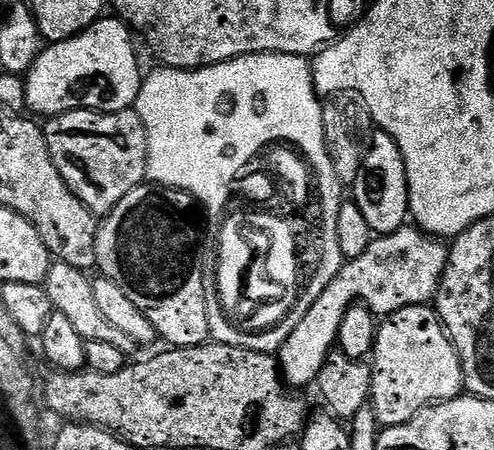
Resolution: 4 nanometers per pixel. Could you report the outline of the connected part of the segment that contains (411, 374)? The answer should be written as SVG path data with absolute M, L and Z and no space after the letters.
M428 304L407 306L387 315L379 323L370 365L370 405L384 428L406 424L418 411L435 406L437 402L449 402L465 393L464 373L458 352L448 339L440 317Z

